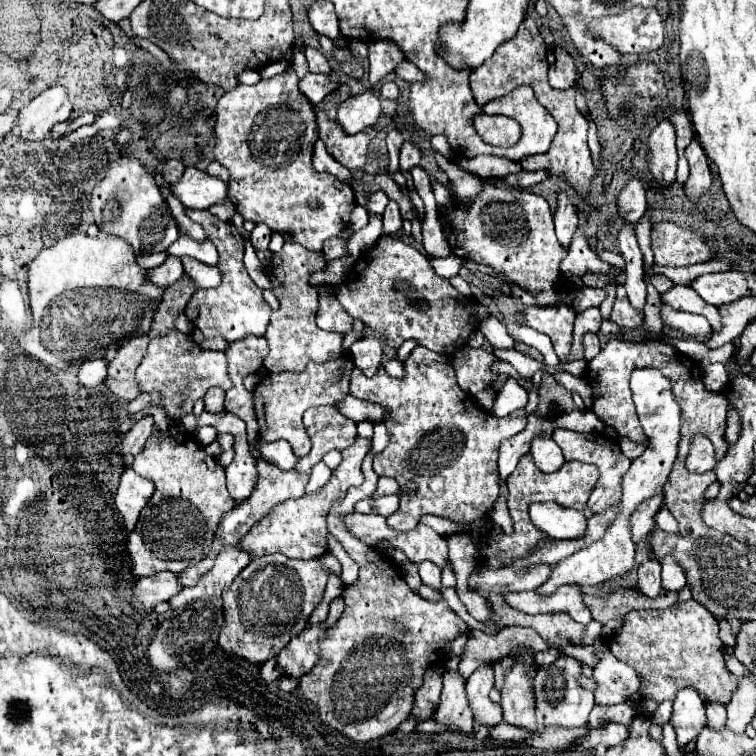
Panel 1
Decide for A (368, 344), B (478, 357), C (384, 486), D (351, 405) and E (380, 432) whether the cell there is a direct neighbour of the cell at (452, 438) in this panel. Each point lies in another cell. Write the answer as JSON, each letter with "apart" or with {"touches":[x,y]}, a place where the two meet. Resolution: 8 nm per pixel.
{"A":{"touches":[364,373]},"B":{"touches":[457,381]},"C":{"touches":[393,479]},"D":{"touches":[372,401]},"E":{"touches":[389,439]}}

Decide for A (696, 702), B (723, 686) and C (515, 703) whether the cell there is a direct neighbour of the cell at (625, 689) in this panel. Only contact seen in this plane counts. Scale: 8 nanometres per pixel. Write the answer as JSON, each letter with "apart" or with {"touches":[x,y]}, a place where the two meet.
{"A":"apart","B":{"touches":[628,665]},"C":"apart"}

